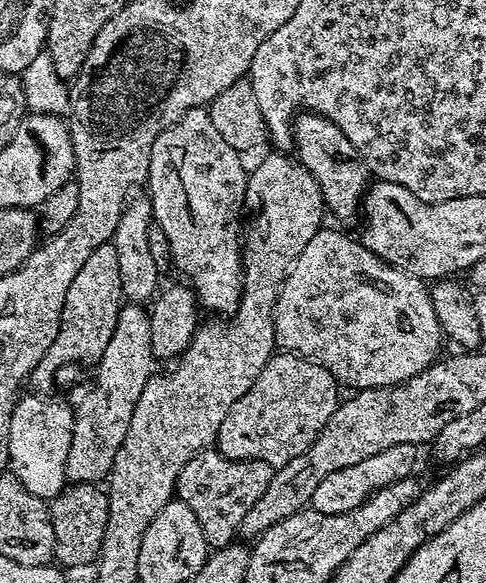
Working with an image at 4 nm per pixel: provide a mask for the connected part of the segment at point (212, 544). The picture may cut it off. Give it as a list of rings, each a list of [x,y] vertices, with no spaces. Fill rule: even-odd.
[[[218,449],[198,451],[185,465],[185,469],[181,469],[175,495],[189,505],[197,521],[201,521],[208,548],[228,547],[236,542],[241,521],[245,521],[245,513],[257,505],[261,493],[269,489],[269,481],[275,473],[276,468],[260,459],[230,459]]]

